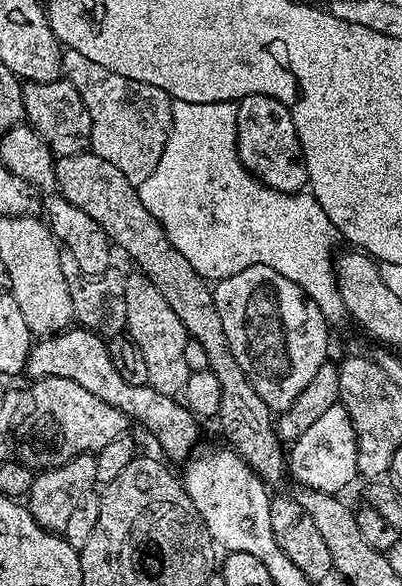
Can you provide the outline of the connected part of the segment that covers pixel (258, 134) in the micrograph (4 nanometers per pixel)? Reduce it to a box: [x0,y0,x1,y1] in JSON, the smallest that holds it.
[236,93,310,193]

